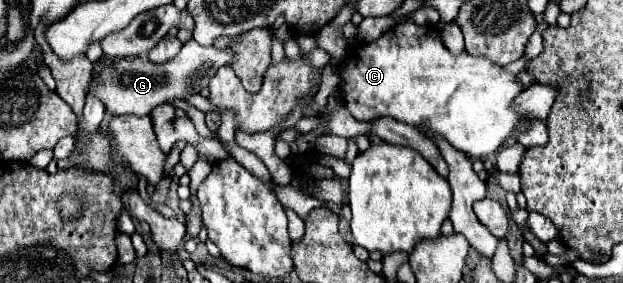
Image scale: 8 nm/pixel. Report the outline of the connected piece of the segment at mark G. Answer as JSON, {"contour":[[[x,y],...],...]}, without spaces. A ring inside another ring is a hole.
{"contour":[[[189,39],[187,43],[183,43],[181,51],[173,59],[169,59],[169,63],[155,65],[149,63],[149,59],[133,57],[133,59],[119,59],[101,71],[95,71],[89,93],[97,97],[105,105],[105,109],[113,115],[131,113],[143,117],[151,115],[151,111],[161,103],[173,99],[187,99],[189,95],[199,93],[203,87],[209,85],[217,69],[229,65],[231,59],[233,59],[231,49],[215,49],[213,45],[203,47],[197,41]]]}

